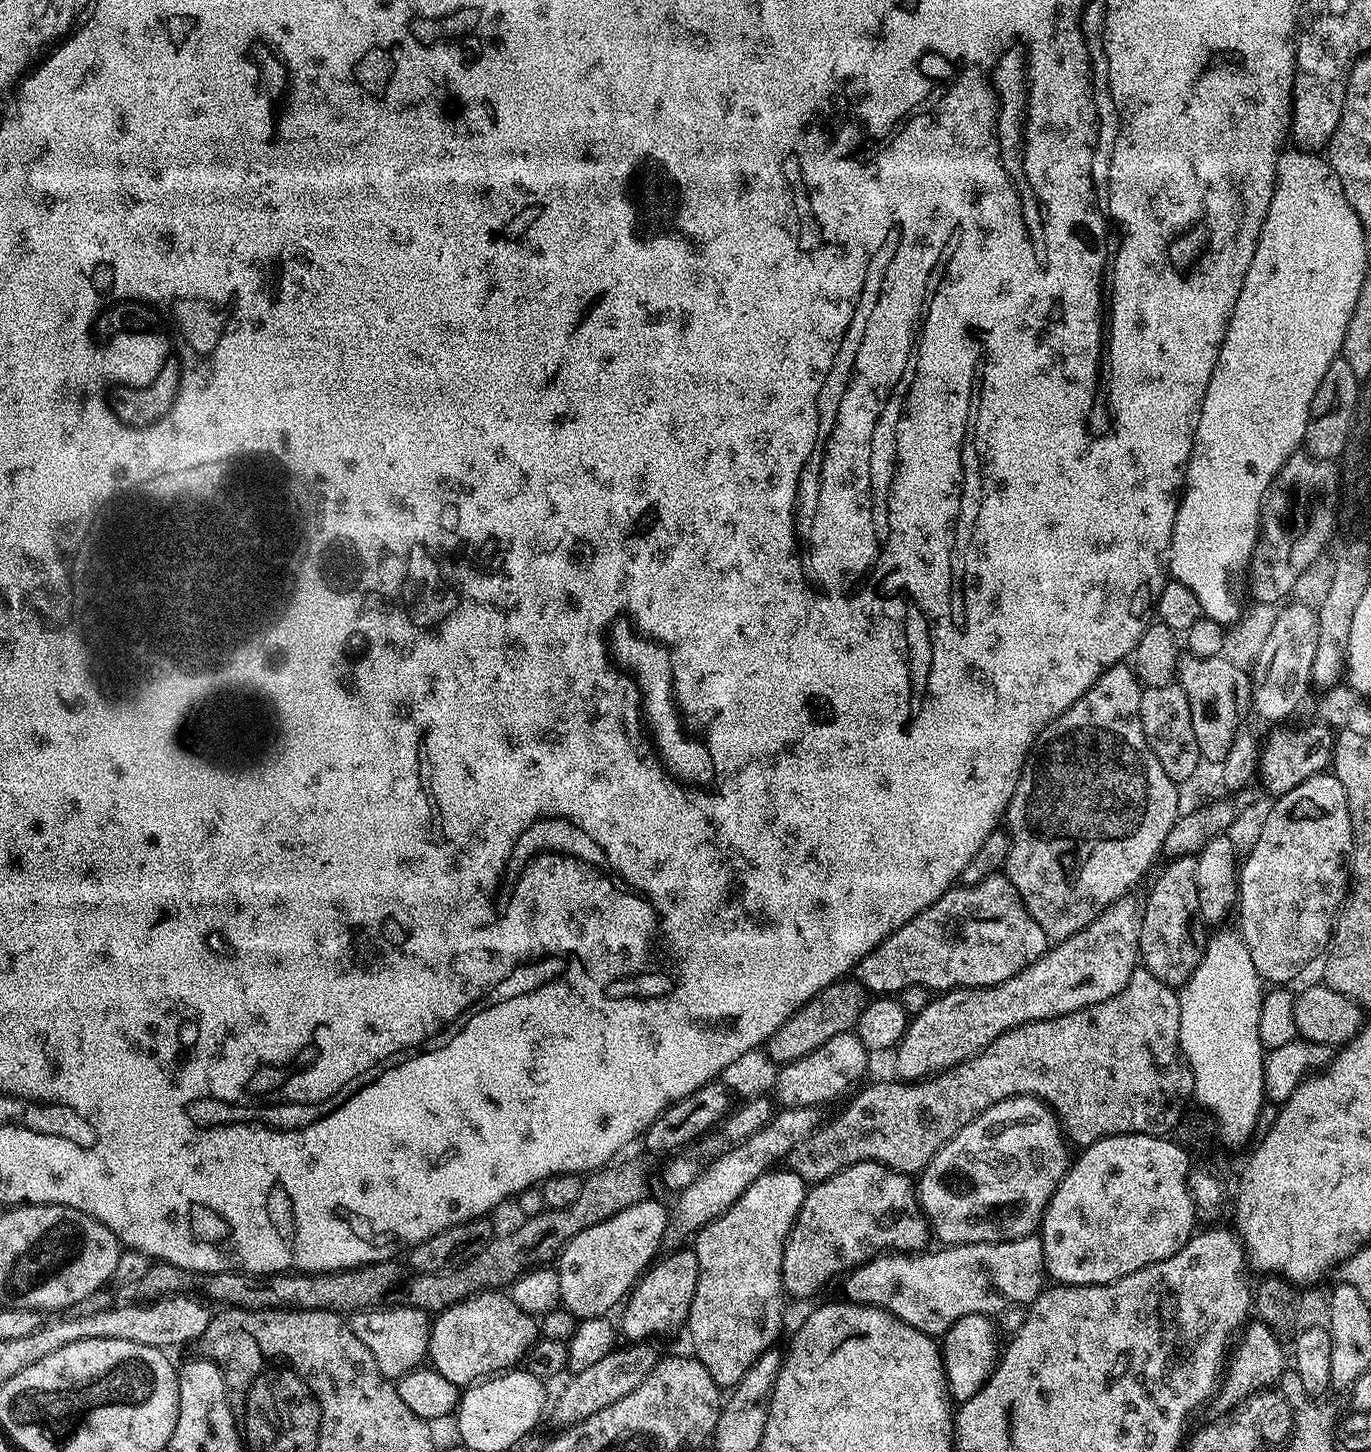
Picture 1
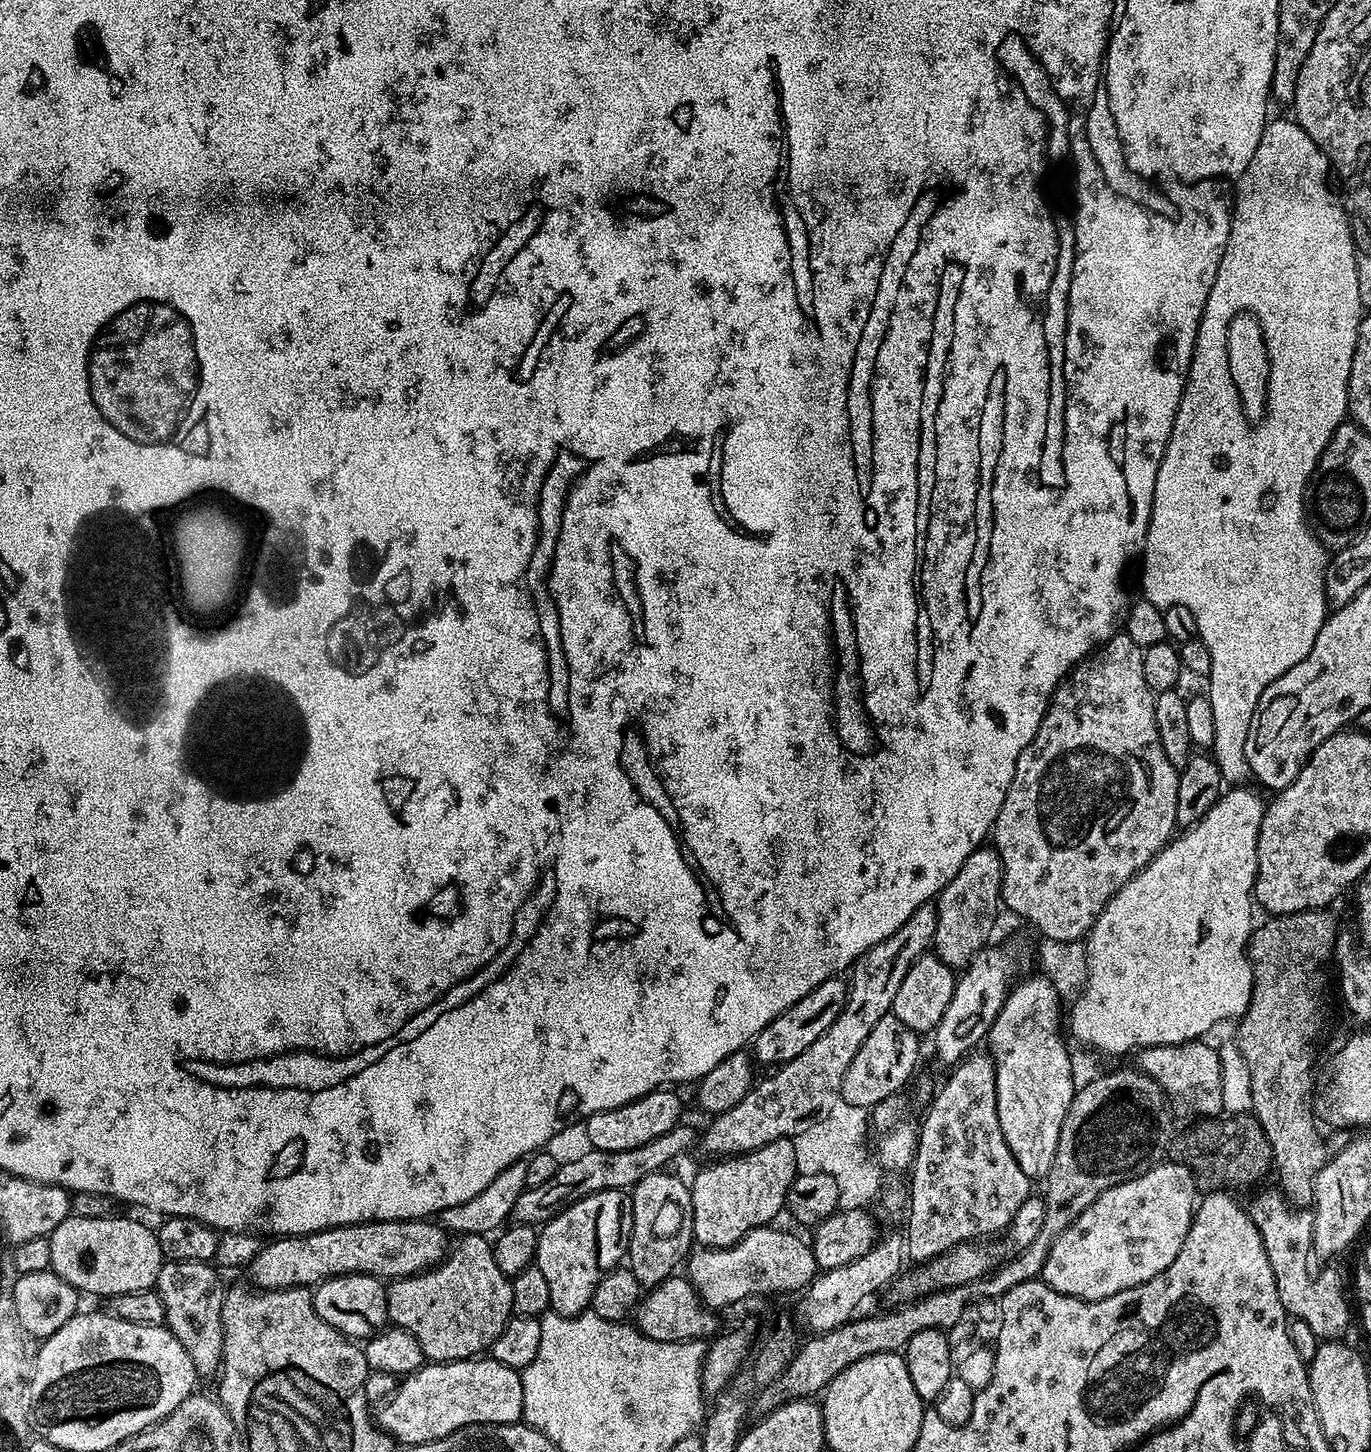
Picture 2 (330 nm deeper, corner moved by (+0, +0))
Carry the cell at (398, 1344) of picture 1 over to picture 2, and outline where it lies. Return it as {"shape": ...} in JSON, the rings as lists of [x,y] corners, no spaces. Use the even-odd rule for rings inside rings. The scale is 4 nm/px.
{"shape":[[[355,1272],[322,1280],[315,1285],[312,1301],[322,1322],[334,1326],[334,1330],[356,1342],[367,1341],[369,1336],[384,1331],[389,1323],[388,1290],[385,1281],[379,1276]]]}

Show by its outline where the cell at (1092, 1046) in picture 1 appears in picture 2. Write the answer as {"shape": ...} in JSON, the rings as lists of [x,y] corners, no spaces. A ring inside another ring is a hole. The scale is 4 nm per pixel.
{"shape":[[[1203,1039],[1187,1040],[1181,1044],[1163,1044],[1141,1048],[1135,1053],[1135,1067],[1146,1073],[1164,1091],[1171,1111],[1188,1118],[1216,1118],[1224,1112],[1222,1104],[1222,1068],[1219,1054]]]}

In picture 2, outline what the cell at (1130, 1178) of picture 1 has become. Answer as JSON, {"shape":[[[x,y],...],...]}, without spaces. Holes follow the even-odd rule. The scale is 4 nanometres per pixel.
{"shape":[[[1171,1162],[1155,1164],[1141,1176],[1130,1178],[1118,1186],[1110,1186],[1110,1190],[1086,1206],[1086,1210],[1082,1210],[1076,1221],[1057,1238],[1054,1246],[1050,1246],[1042,1273],[1044,1283],[1079,1300],[1101,1300],[1110,1298],[1110,1294],[1150,1282],[1150,1278],[1162,1274],[1162,1270],[1178,1258],[1178,1250],[1182,1250],[1182,1242],[1186,1242],[1197,1203],[1198,1189],[1190,1170]]]}

